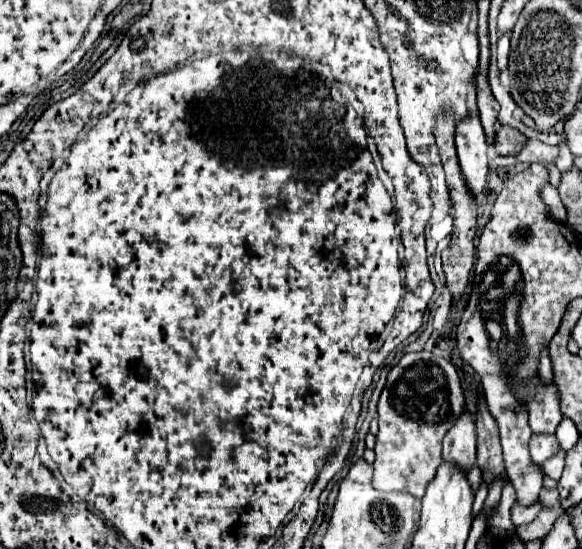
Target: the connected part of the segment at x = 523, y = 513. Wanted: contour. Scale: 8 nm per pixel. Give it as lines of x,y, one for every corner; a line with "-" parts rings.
515,503
515,505
511,507
511,521
513,521
513,527
531,523
539,513
541,513
541,505
539,505
539,503
529,505
529,507
523,507
523,505

